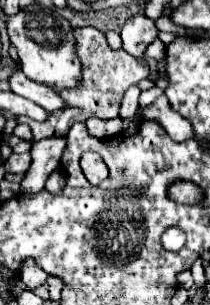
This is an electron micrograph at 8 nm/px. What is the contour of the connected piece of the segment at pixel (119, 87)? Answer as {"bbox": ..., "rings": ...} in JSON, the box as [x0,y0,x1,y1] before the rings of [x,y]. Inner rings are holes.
{"bbox":[18,28,148,142],"rings":[[[78,28],[76,30],[76,40],[78,40],[78,56],[82,60],[82,86],[76,90],[64,90],[60,92],[62,98],[68,102],[68,108],[72,108],[70,112],[52,112],[50,118],[46,122],[34,122],[26,116],[20,116],[18,122],[26,122],[32,128],[34,134],[34,142],[42,140],[42,138],[50,138],[53,136],[66,136],[76,122],[86,122],[88,118],[100,118],[100,120],[110,120],[118,116],[118,108],[120,108],[120,100],[124,96],[124,92],[138,84],[140,80],[148,78],[148,64],[144,60],[132,58],[126,50],[112,50],[104,38],[102,32],[98,32],[96,28]]]}

